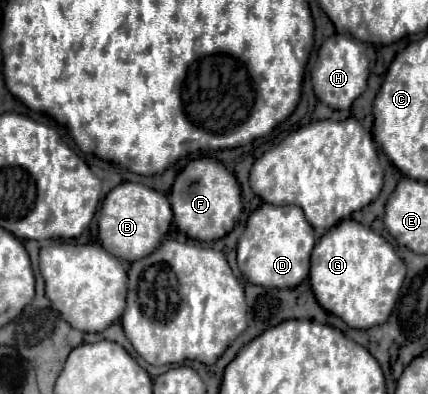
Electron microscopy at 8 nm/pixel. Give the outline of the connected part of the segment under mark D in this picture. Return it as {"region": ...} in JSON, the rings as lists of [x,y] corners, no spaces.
{"region":[[[259,206],[247,220],[237,244],[239,270],[251,284],[265,288],[295,288],[309,274],[309,254],[315,246],[315,232],[299,206]]]}

